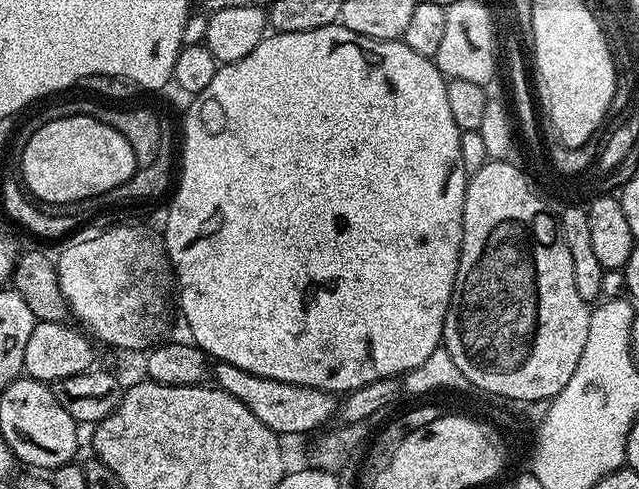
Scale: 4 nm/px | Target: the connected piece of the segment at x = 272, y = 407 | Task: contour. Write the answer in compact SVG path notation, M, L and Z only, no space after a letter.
M216 362L213 367L213 383L220 391L229 393L229 397L237 397L257 421L265 424L270 431L280 437L286 435L307 435L318 427L336 418L340 400L330 391L313 389L305 385L293 385L285 381L273 381L269 377L261 377L257 373L249 373L245 369L237 369L237 365Z

